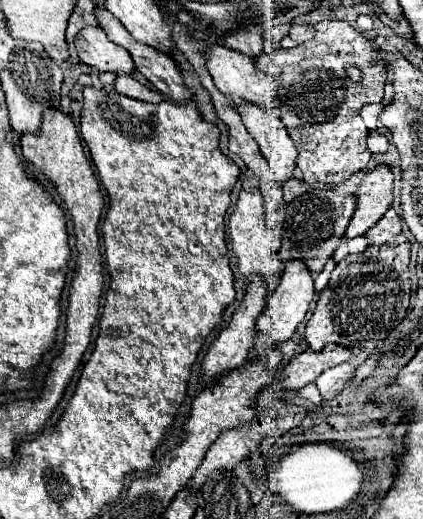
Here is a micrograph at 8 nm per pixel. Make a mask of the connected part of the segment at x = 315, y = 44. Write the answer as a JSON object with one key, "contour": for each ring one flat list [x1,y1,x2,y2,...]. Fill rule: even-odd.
{"contour":[[329,19,317,23,315,29,317,33,311,41,263,54,255,65,279,85,279,115,299,151,297,167,303,171,303,181,337,185,347,181,353,173,363,171,373,157,367,149,369,129,359,117,359,111,363,105,383,99,387,67,381,59,377,59,377,65,373,63,377,51,361,29,345,21],[347,63,353,63,363,71,361,83,349,79,345,73]]}

